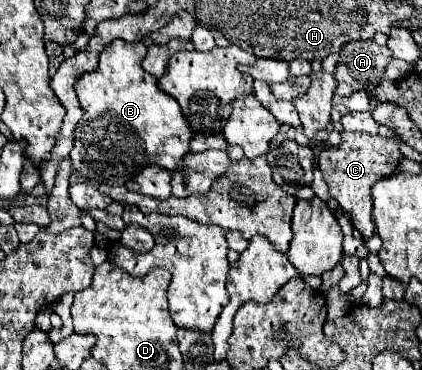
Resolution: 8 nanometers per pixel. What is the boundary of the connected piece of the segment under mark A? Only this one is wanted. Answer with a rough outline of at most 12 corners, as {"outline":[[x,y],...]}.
{"outline":[[373,40],[346,44],[336,62],[336,94],[366,92],[392,52]]}

